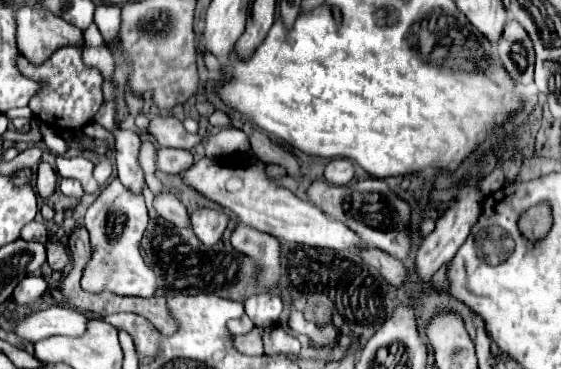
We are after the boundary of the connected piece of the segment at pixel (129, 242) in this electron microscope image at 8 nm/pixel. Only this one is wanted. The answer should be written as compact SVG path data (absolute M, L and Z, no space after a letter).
M114 177L96 197L96 201L86 211L86 229L92 241L92 261L84 267L82 283L92 283L92 287L82 287L92 293L112 291L118 295L136 295L136 297L152 297L156 291L158 277L154 271L144 265L138 243L148 225L148 211L142 195L132 195L124 189L124 185Z

